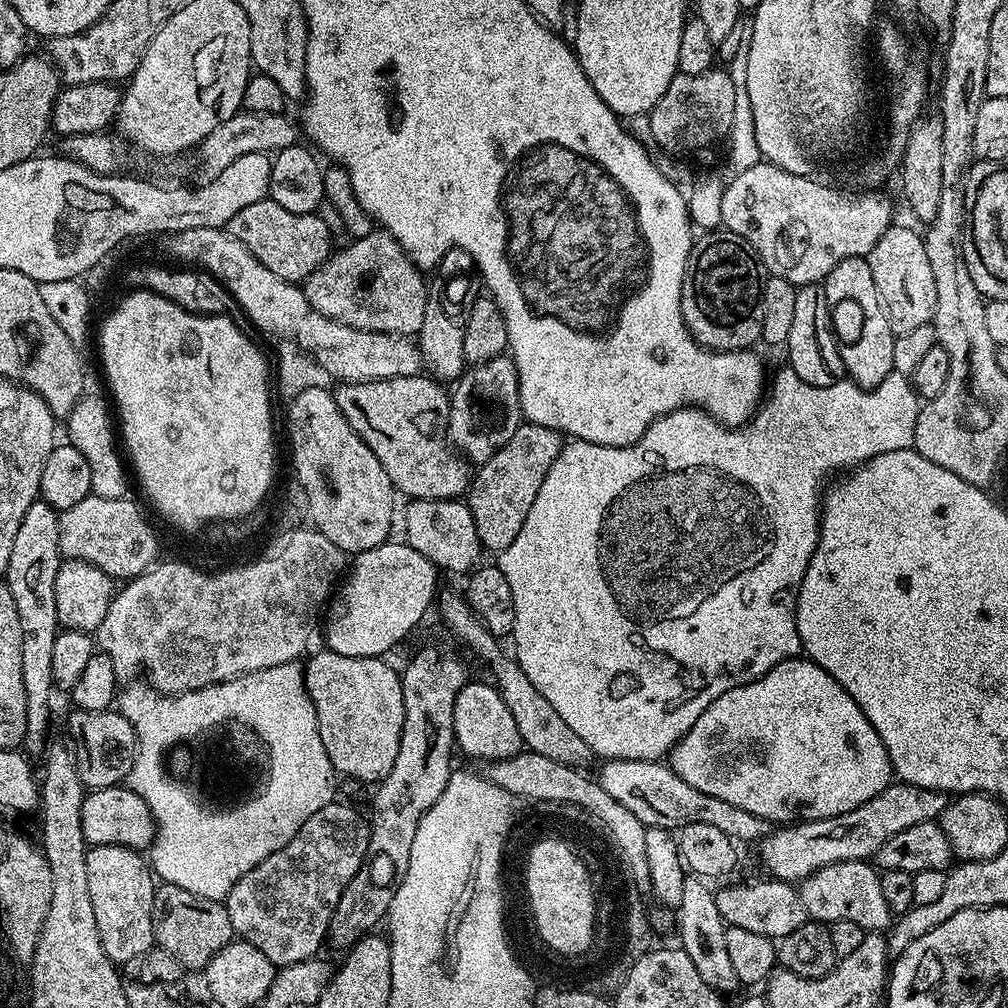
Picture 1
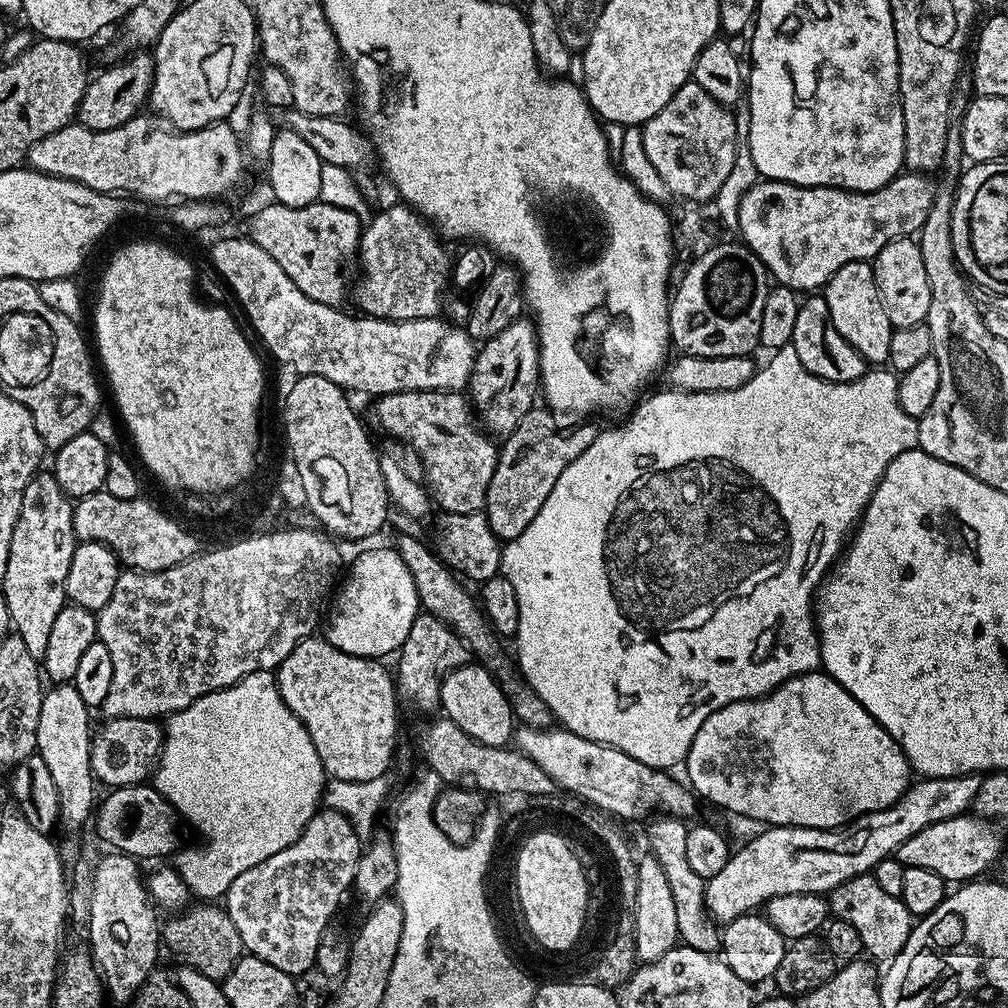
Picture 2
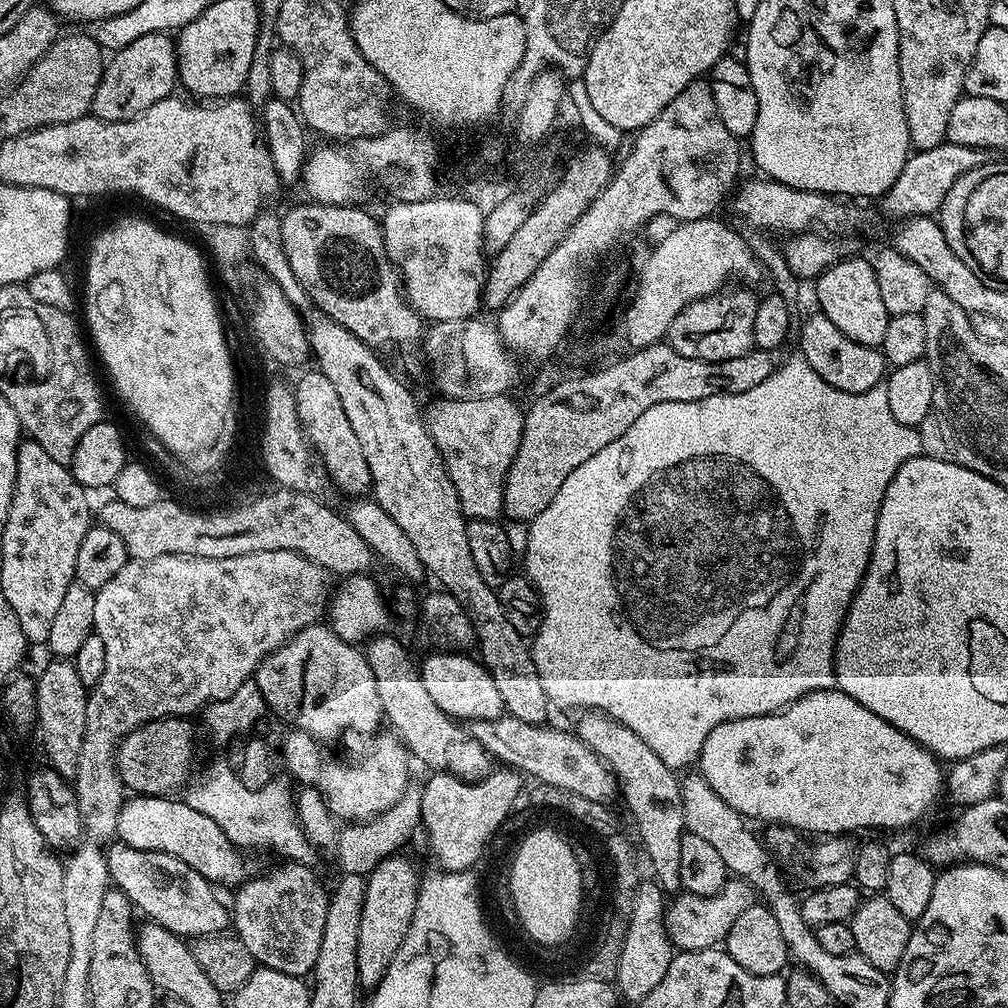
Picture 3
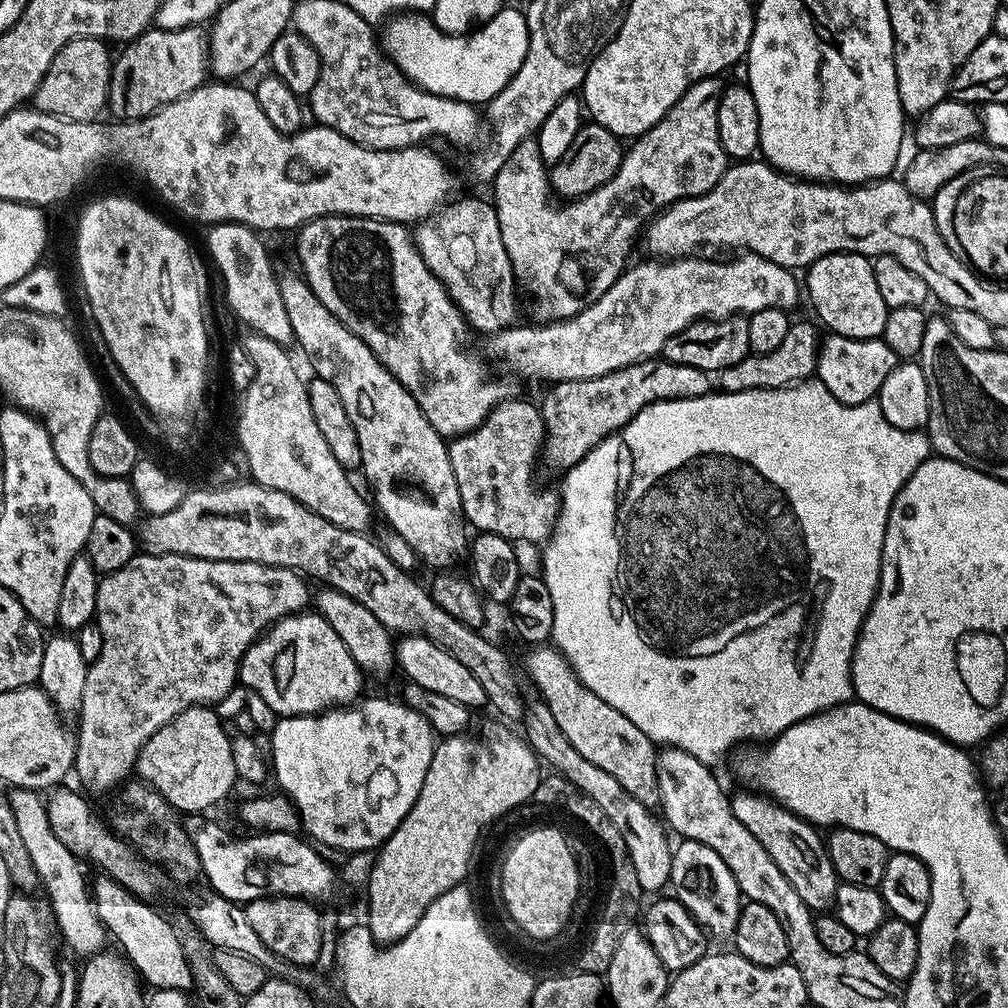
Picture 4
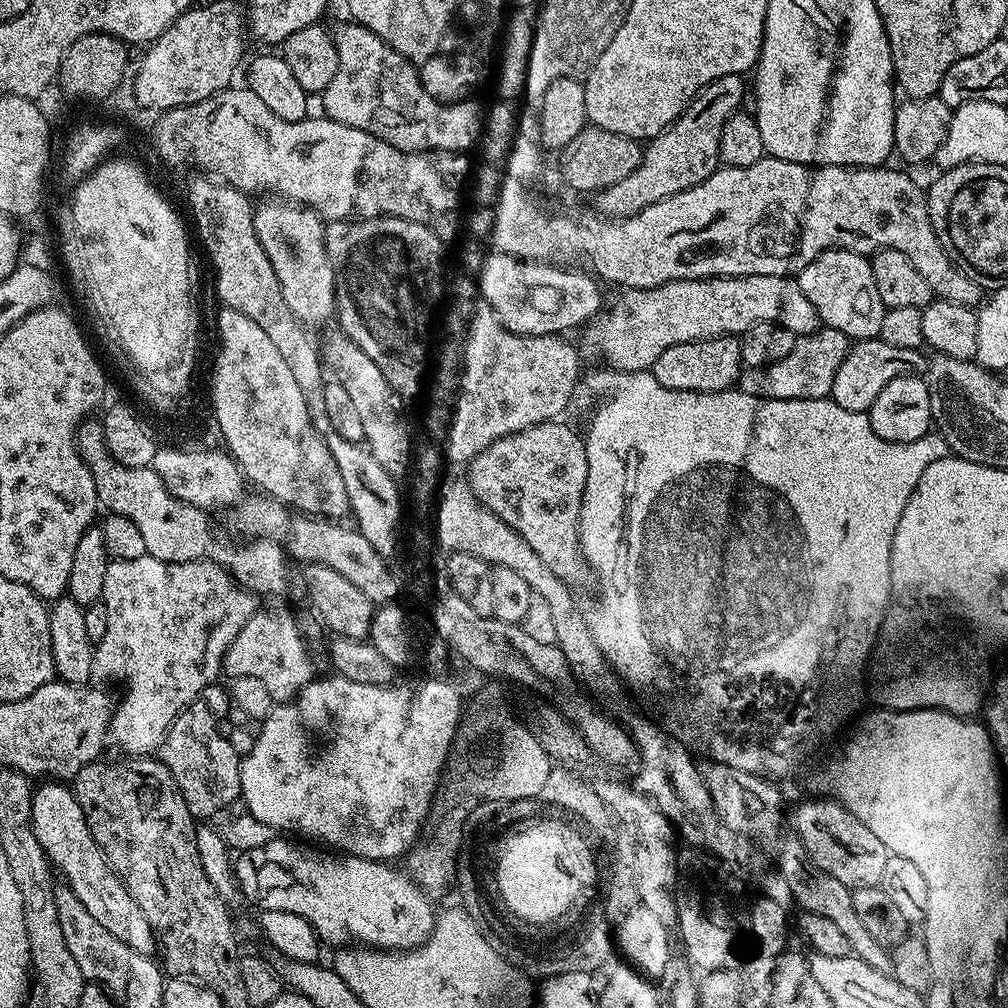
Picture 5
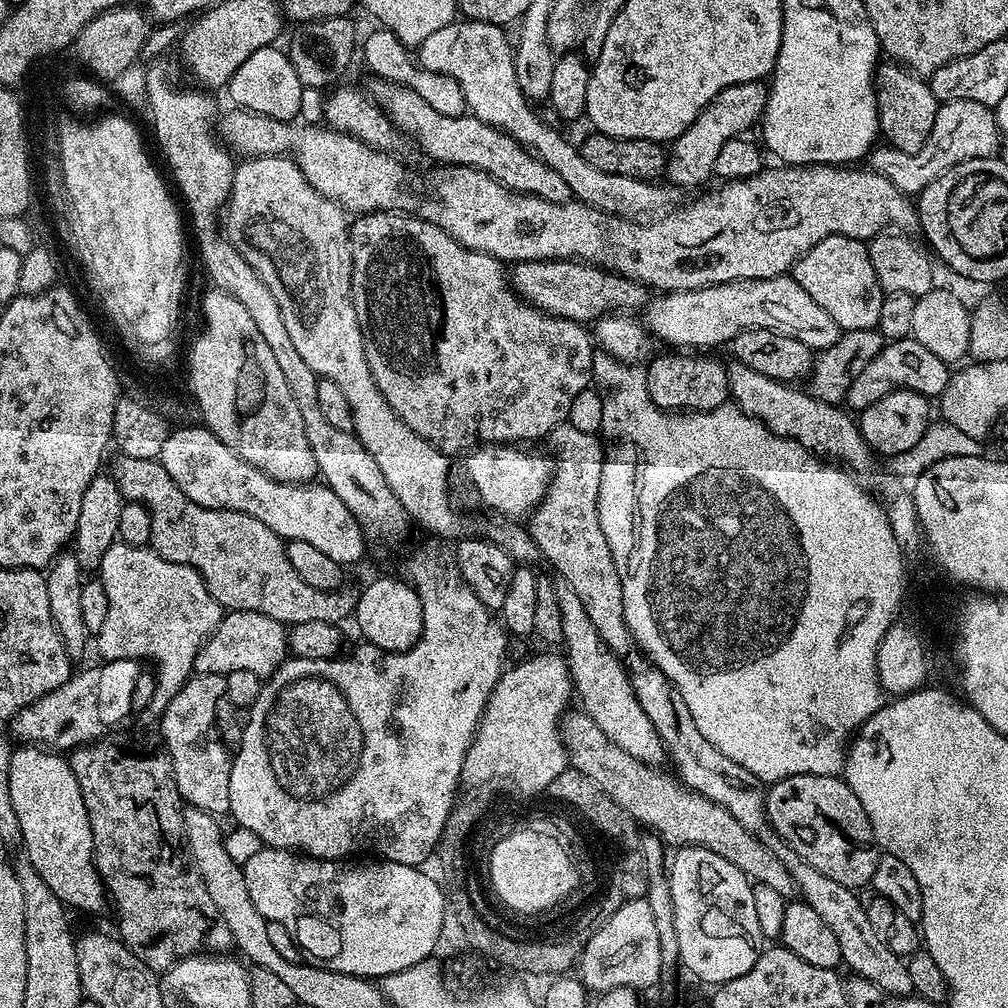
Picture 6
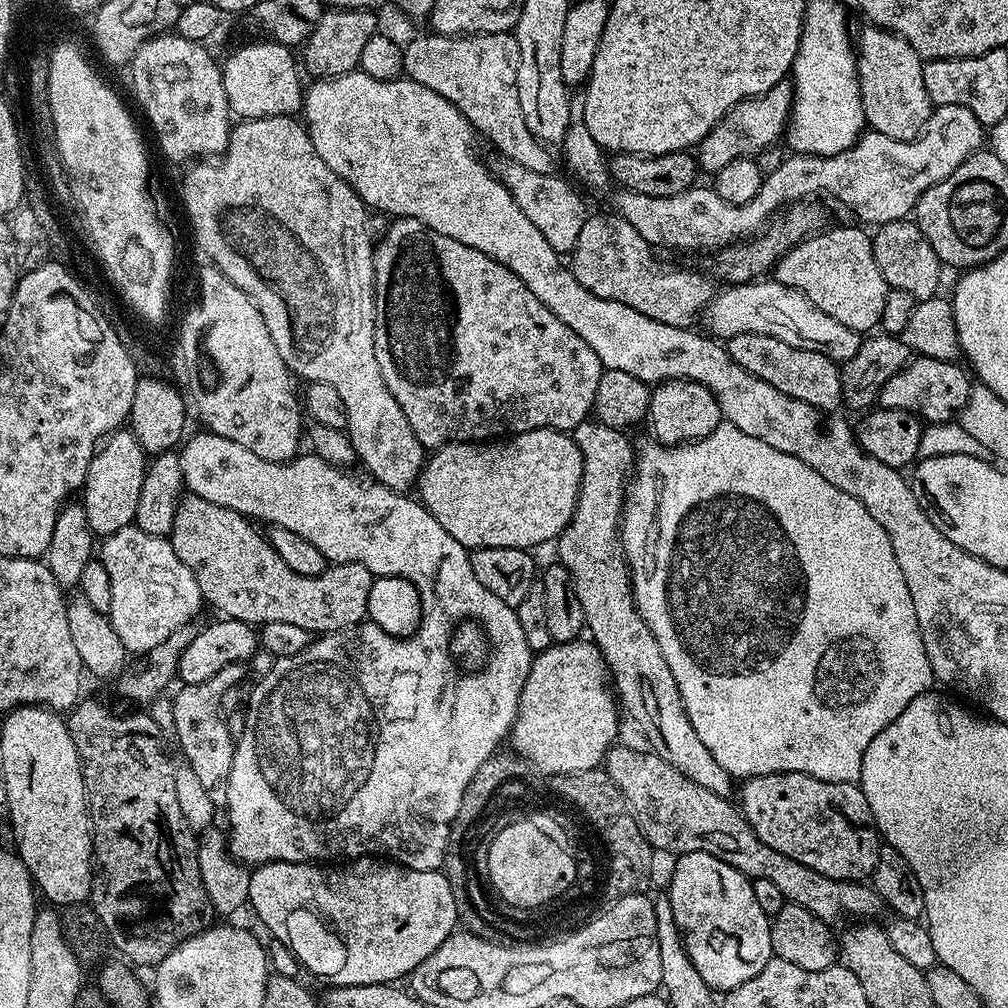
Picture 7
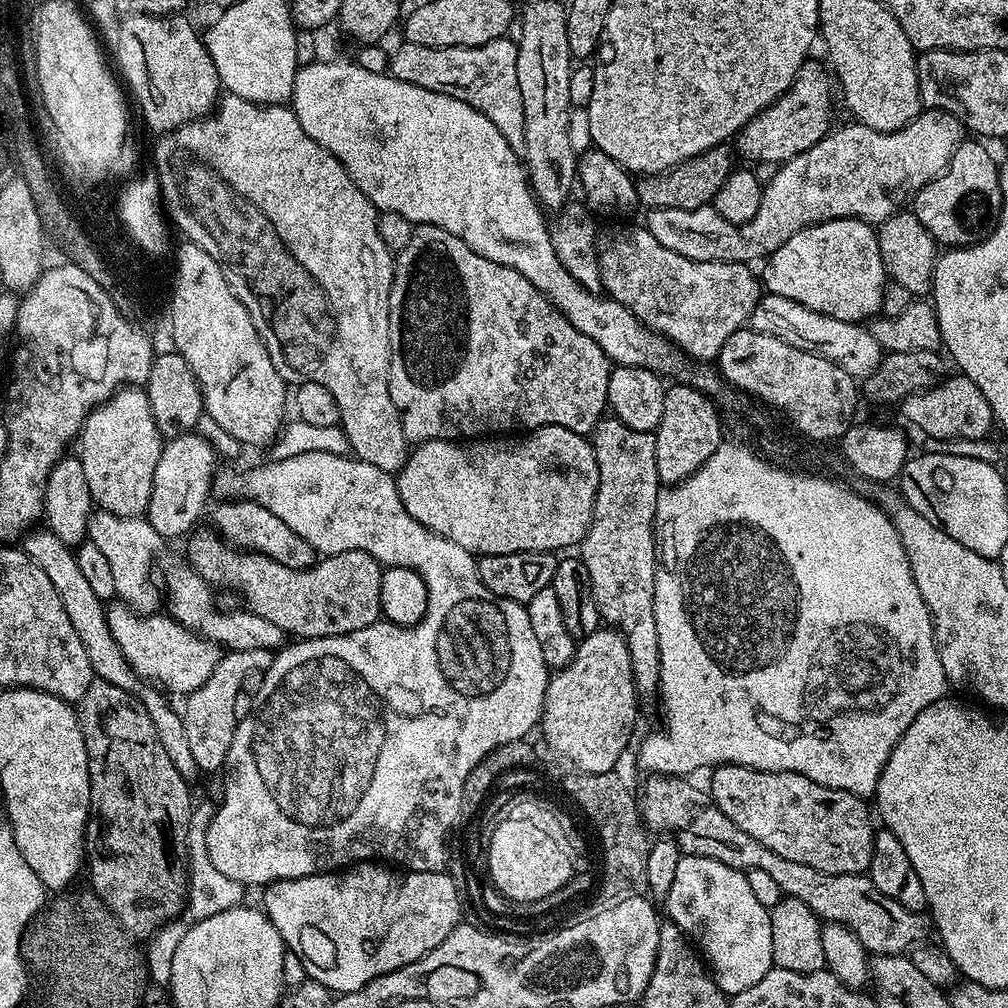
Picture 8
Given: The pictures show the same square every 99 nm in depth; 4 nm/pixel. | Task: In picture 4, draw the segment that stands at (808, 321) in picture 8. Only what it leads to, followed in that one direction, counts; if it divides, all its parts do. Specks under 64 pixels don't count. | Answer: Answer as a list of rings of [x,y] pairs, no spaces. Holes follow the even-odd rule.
[[[745,251],[741,260],[720,260],[724,258],[701,258],[699,255],[685,256],[679,260],[665,260],[660,258],[645,259],[645,264],[636,264],[625,267],[621,276],[616,279],[614,286],[610,286],[610,290],[606,290],[606,294],[602,294],[602,298],[598,298],[598,302],[588,304],[578,314],[574,314],[568,320],[553,320],[551,322],[541,323],[540,328],[520,328],[521,326],[513,326],[504,328],[500,332],[491,333],[487,337],[488,348],[505,364],[508,368],[517,368],[520,372],[525,372],[528,376],[537,376],[540,380],[548,380],[547,382],[555,382],[561,384],[567,380],[585,380],[586,378],[602,378],[602,374],[610,374],[614,370],[622,370],[622,366],[630,366],[634,362],[642,362],[659,357],[663,353],[666,342],[670,342],[670,338],[685,332],[690,325],[696,323],[697,320],[725,320],[728,316],[739,316],[741,314],[751,314],[758,310],[766,310],[767,308],[783,308],[792,310],[799,300],[802,300],[802,284],[795,280],[793,273],[789,269],[778,266],[774,262],[770,262],[766,258],[756,256],[753,252]]]

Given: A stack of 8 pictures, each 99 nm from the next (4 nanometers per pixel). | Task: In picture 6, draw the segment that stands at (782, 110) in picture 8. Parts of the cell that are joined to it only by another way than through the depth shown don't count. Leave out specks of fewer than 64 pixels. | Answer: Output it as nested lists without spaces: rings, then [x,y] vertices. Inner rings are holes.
[[[746,82],[726,86],[706,107],[694,118],[690,125],[678,139],[671,141],[670,151],[667,153],[668,167],[666,180],[669,185],[681,190],[696,188],[714,176],[714,161],[726,142],[737,139],[752,123],[759,121],[764,115],[764,107],[768,101],[768,89],[760,82]]]

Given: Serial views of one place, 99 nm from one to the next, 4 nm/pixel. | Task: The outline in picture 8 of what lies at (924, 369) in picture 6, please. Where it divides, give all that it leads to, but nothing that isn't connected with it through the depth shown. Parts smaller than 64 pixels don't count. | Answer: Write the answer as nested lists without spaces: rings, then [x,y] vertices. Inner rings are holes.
[[[962,374],[955,375],[949,375],[941,380],[935,388],[927,388],[925,392],[915,392],[905,397],[899,405],[900,412],[921,432],[921,437],[944,440],[983,440],[989,435],[988,431],[991,428],[993,431],[994,428],[994,417],[990,410],[990,402],[986,402],[982,390],[978,390],[978,386],[974,386],[974,382],[970,382],[970,378],[966,378]]]

